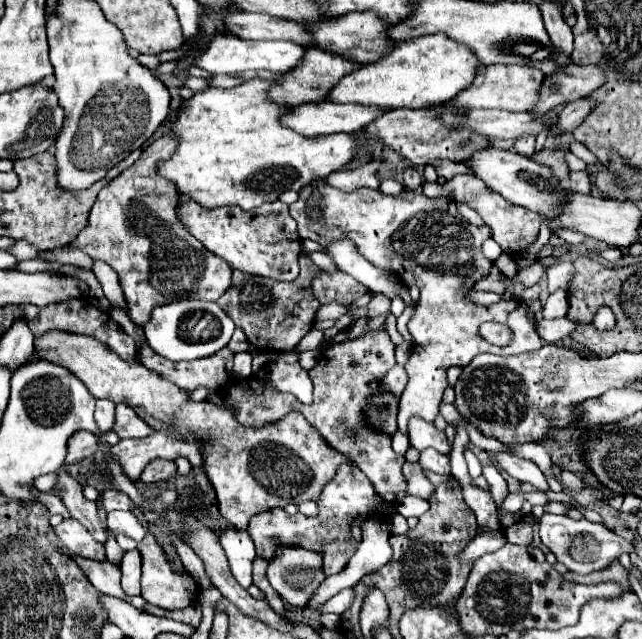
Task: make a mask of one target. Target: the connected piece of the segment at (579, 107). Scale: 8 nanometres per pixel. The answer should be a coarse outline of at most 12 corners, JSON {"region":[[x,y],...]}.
{"region":[[587,99],[567,103],[557,119],[559,133],[571,133],[591,113]]}

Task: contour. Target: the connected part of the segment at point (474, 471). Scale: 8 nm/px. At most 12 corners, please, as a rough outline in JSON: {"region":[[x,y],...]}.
{"region":[[465,449],[469,475],[481,477],[481,463],[471,449]]}

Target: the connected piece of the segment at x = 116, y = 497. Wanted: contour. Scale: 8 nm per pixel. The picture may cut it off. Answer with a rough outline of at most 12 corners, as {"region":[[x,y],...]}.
{"region":[[115,489],[103,493],[105,511],[131,511],[137,505]]}

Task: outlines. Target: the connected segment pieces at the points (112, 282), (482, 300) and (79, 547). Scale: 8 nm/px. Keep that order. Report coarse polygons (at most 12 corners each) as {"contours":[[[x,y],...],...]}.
{"contours":[[[93,261],[93,273],[109,303],[125,309],[111,265]],[[472,291],[469,300],[489,305],[501,300],[495,292]],[[75,519],[53,527],[57,539],[85,559],[107,561],[103,543]]]}

